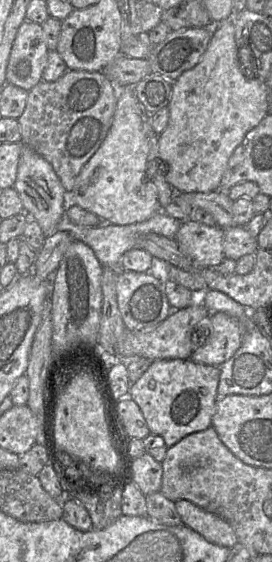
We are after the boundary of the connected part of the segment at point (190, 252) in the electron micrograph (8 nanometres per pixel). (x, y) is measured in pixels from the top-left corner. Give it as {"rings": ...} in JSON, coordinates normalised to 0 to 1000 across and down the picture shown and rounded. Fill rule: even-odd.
{"rings":[[[673,393],[640,425],[662,445],[732,475],[801,472],[827,459],[824,407],[801,400]]]}

